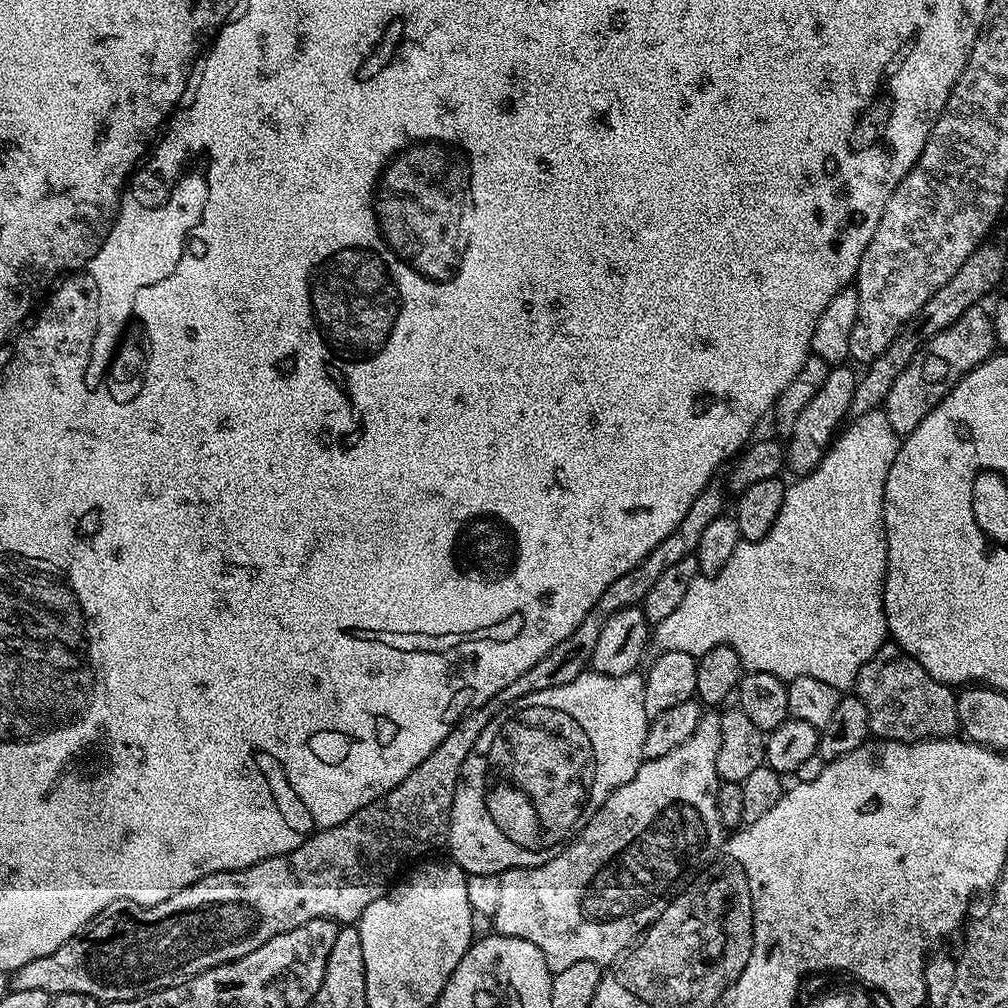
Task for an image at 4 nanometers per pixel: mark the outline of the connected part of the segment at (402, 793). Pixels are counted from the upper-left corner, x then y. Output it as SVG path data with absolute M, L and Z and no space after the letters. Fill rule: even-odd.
M709 486L700 492L698 498L694 498L694 502L690 506L690 510L686 514L683 522L678 525L660 545L654 550L650 550L650 554L646 554L646 558L642 558L642 562L638 562L638 566L634 566L634 570L622 574L622 578L614 578L614 582L610 582L610 586L606 586L602 598L598 598L598 602L594 602L590 614L586 614L586 618L582 618L580 625L578 625L565 640L558 642L558 646L554 646L554 650L550 650L550 654L546 654L546 658L542 658L542 662L534 662L534 666L530 666L530 670L526 670L526 674L522 674L522 678L514 678L514 682L510 682L510 686L506 686L506 690L498 690L498 694L494 694L494 698L490 698L490 702L478 706L473 712L466 713L465 716L452 727L450 734L446 734L446 738L442 738L442 742L432 751L430 758L426 758L418 767L410 770L410 774L406 774L406 778L402 782L398 782L398 786L394 786L394 790L390 790L386 794L382 794L382 798L378 798L374 802L362 806L362 810L350 814L350 818L346 818L346 822L342 822L338 826L330 826L326 830L322 830L321 832L317 831L312 836L308 836L306 842L302 842L302 846L298 846L292 852L287 852L284 856L266 858L262 862L251 864L248 868L237 868L234 872L215 872L209 876L203 876L198 882L194 882L190 886L178 890L178 894L170 894L170 898L166 898L166 902L158 902L157 904L139 904L138 902L130 902L129 900L114 902L109 908L98 913L98 915L88 923L88 927L81 930L78 935L67 940L62 946L58 946L58 950L54 950L54 954L43 956L42 958L34 958L34 962L26 962L26 966L22 966L11 973L11 990L46 990L50 994L77 992L78 994L90 995L99 1002L136 1000L140 996L145 996L151 992L161 992L163 988L172 988L174 985L181 983L185 978L198 975L199 972L205 972L211 968L217 968L220 964L228 964L232 960L242 958L246 954L258 950L258 946L270 942L270 938L274 938L278 934L286 934L290 930L294 930L314 918L335 920L344 926L355 925L357 921L359 921L361 914L366 910L366 906L370 906L370 902L374 902L378 898L386 895L390 885L397 879L396 871L398 871L407 860L417 859L416 861L419 861L421 858L424 858L419 858L419 856L424 856L427 852L434 851L435 848L443 849L445 845L447 845L448 827L452 821L452 803L454 802L456 787L460 785L460 771L466 762L466 758L470 758L470 750L474 750L474 742L478 742L478 738L482 738L482 730L486 730L486 726L490 726L490 722L494 717L508 704L513 704L518 697L525 696L526 694L534 694L538 690L550 690L554 686L566 686L570 682L574 682L574 678L584 675L586 669L592 663L594 646L598 643L598 638L602 634L602 626L606 626L606 622L610 622L610 618L614 618L614 614L618 614L623 608L634 608L643 605L646 594L650 594L650 589L654 586L654 582L658 582L658 578L662 578L662 574L666 574L666 570L670 570L670 566L682 562L685 556L693 555L698 546L698 542L702 538L702 530L706 530L706 526L710 526L712 520L716 520L719 516L725 515L725 489L723 487L721 487L722 489L716 487L717 486Z

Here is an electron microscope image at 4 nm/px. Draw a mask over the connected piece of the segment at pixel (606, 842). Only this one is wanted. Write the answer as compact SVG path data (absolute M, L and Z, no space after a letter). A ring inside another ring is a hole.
M705 711L703 718L700 719L699 726L694 730L694 734L690 734L690 738L686 738L686 742L682 742L682 746L674 746L674 750L670 750L670 754L666 754L662 758L644 760L640 769L634 774L634 778L630 778L630 782L626 782L612 791L610 798L606 798L606 802L602 802L598 814L594 814L594 818L590 818L588 825L581 830L580 835L564 849L562 854L558 854L542 866L511 868L510 871L499 877L500 893L496 896L496 920L494 916L494 928L496 924L495 931L499 935L534 942L534 946L538 946L538 950L542 950L542 958L546 958L548 971L553 974L566 970L566 966L570 966L574 962L582 962L583 960L604 966L609 961L609 957L617 955L619 950L627 945L628 940L632 941L632 936L636 935L636 932L648 920L658 917L658 914L667 908L672 897L681 891L680 880L686 879L688 875L691 877L701 866L708 866L713 863L714 856L708 853L708 848L716 854L721 851L722 845L722 835L720 836L722 825L718 814L718 802L716 801L716 789L718 787L716 759L718 758L718 746L722 740L722 734L720 733L720 716L712 712L715 711Z

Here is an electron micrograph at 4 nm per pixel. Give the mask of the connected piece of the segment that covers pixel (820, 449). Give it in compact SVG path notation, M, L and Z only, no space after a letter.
M848 366L829 367L822 390L818 390L818 394L814 394L814 399L806 405L806 410L798 414L798 422L794 422L794 430L786 440L786 464L796 471L797 477L813 472L822 462L825 452L832 447L842 425L849 419L848 407L854 398L857 379L857 373L852 373Z

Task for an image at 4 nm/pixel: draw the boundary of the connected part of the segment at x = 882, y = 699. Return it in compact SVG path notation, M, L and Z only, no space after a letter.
M885 642L882 647L862 666L854 685L855 695L860 697L862 706L866 706L868 730L873 737L882 740L942 740L957 735L960 723L956 717L957 693L949 685L938 682L926 674L926 670L912 656L905 654L894 642Z

